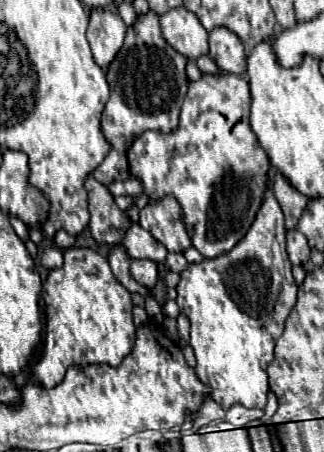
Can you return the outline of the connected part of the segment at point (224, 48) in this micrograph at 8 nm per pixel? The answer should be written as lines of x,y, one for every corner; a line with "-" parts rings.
215,28
209,32
209,58
223,70
231,74
245,72
245,48
237,34
227,28

